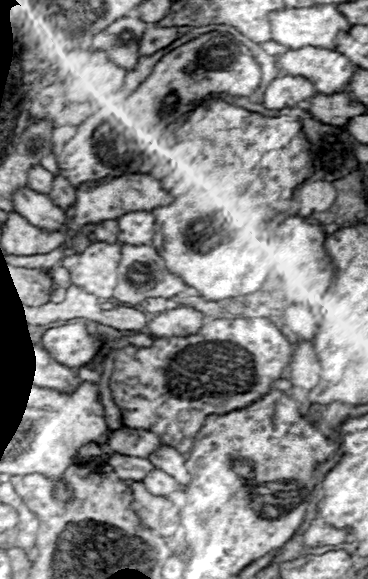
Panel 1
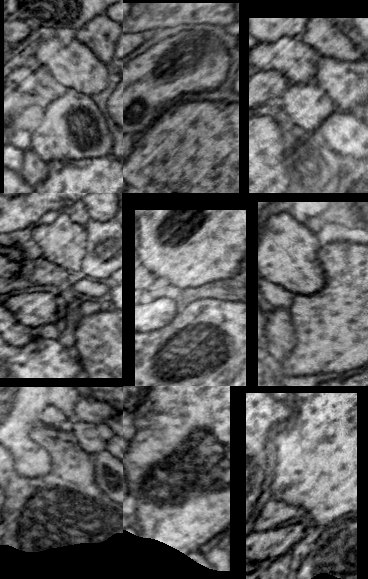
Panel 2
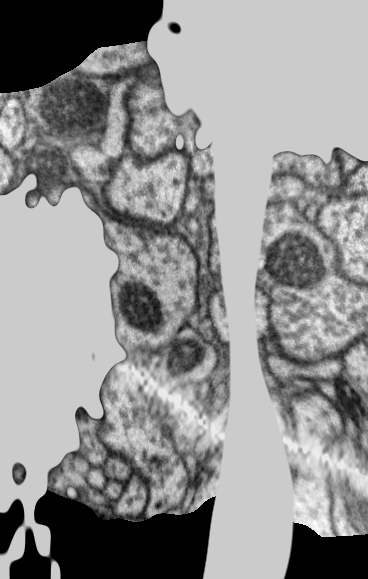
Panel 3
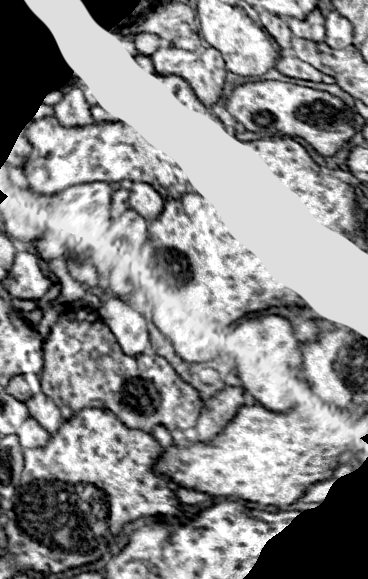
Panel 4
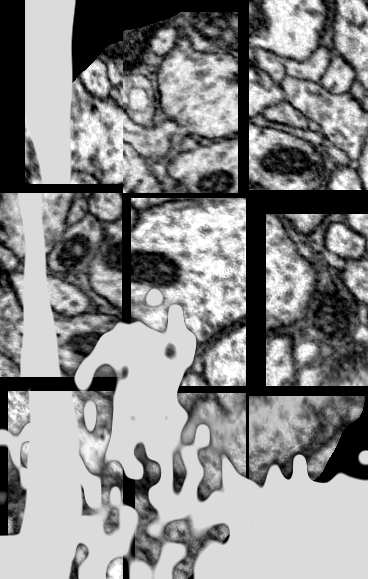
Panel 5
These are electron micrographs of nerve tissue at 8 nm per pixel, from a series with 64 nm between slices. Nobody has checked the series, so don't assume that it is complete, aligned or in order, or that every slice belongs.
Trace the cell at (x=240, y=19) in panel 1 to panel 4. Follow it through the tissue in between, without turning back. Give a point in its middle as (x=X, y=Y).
(x=364, y=81)

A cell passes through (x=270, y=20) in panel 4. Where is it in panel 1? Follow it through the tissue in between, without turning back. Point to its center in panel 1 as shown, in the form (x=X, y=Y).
(x=121, y=42)

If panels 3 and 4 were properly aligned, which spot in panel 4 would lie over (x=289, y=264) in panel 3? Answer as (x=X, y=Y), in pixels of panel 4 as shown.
(x=139, y=393)

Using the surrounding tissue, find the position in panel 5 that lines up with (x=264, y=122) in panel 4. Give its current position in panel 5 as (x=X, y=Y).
(x=222, y=184)

